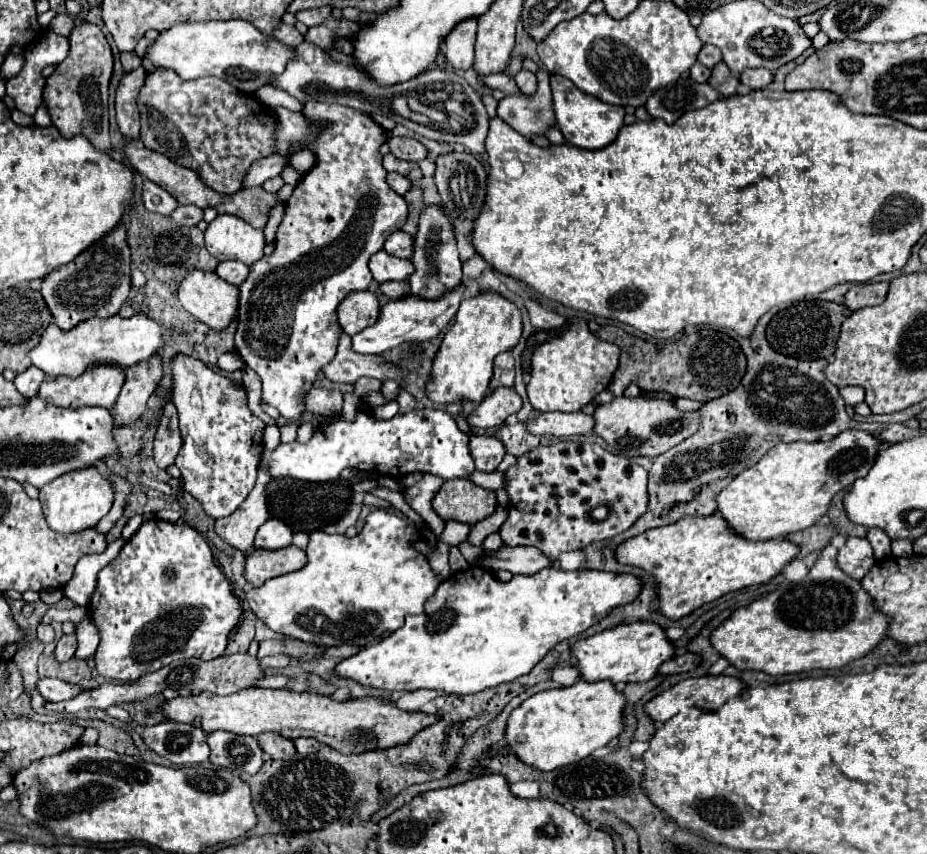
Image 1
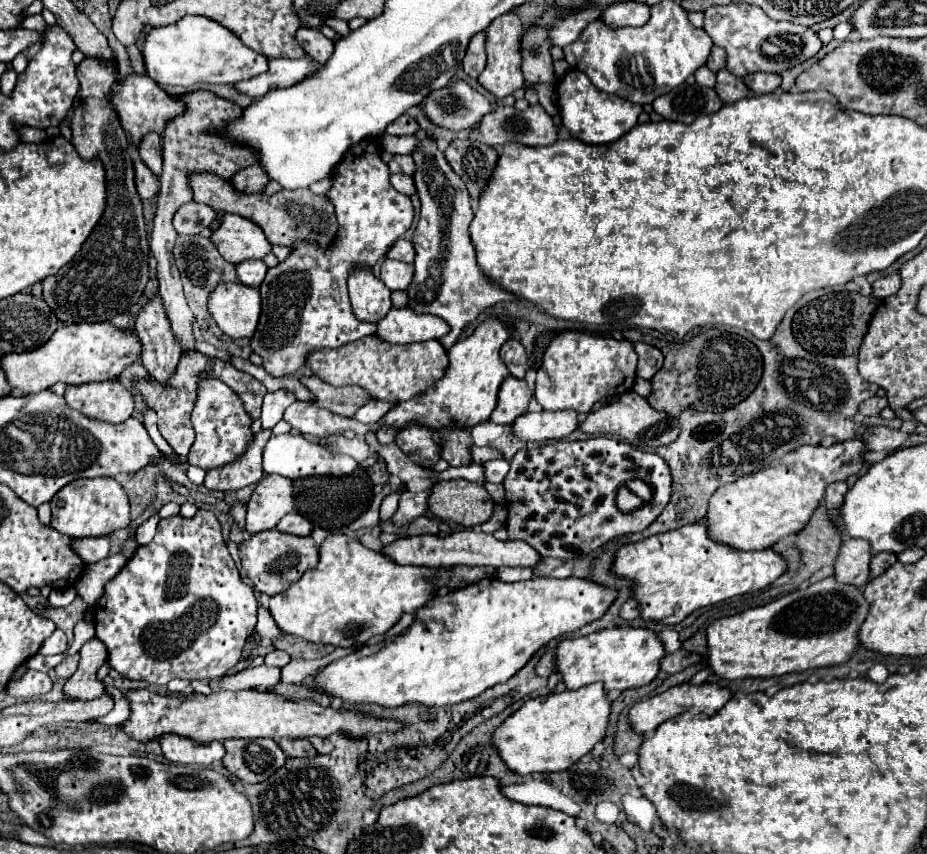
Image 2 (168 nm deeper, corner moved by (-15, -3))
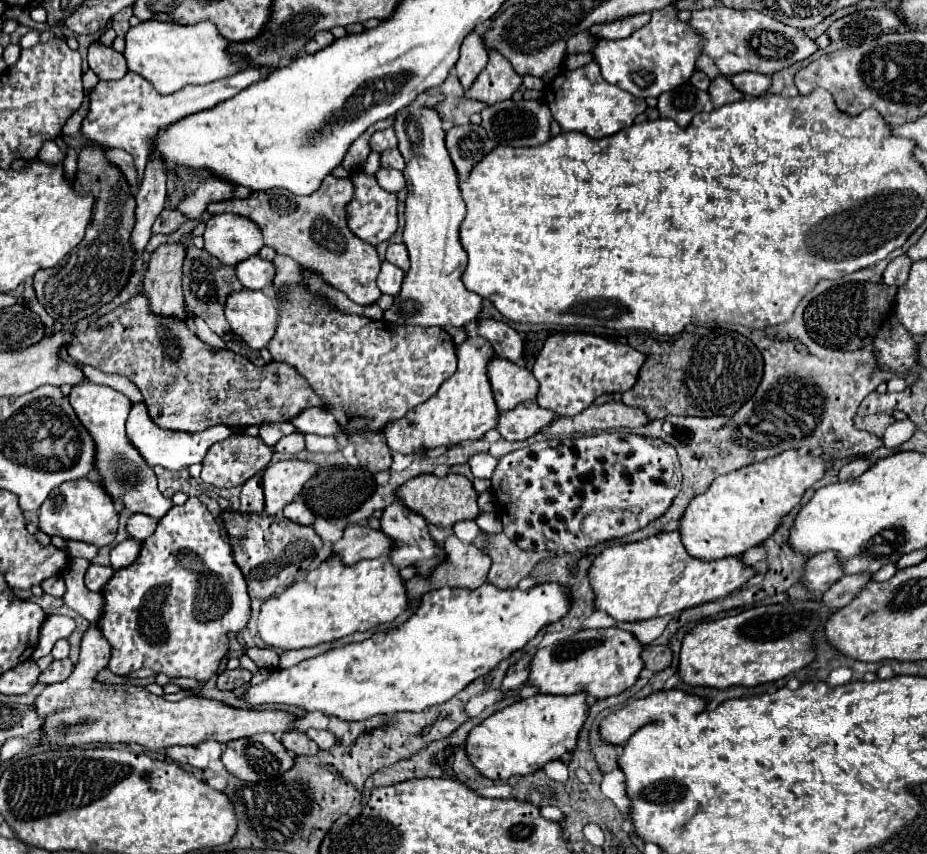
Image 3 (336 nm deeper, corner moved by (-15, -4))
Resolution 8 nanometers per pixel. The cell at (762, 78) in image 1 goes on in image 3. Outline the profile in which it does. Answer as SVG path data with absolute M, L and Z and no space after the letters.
M740 72L728 80L732 82L732 86L736 86L736 90L740 90L742 94L750 94L750 96L766 94L766 90L770 88L770 82L772 82L770 76L764 76L758 72Z

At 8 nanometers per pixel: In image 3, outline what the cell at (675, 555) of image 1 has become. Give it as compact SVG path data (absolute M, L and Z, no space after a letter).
M678 530L656 534L632 544L618 544L598 554L588 568L588 580L594 590L594 606L616 622L648 620L656 616L674 616L696 604L724 598L754 576L754 570L738 558L704 562L692 558L680 540Z

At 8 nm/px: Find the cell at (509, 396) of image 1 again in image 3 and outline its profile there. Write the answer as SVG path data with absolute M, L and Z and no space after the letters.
M494 356L488 362L488 378L498 410L512 410L516 404L536 398L538 382L534 374L506 358Z

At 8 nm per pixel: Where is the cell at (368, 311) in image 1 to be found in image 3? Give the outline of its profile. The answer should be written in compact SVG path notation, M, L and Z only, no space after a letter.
M332 174L324 178L320 188L310 196L296 196L288 190L274 192L254 192L246 200L224 200L208 206L210 214L242 214L254 220L262 234L264 244L272 246L278 254L294 258L304 268L320 274L332 288L344 292L352 302L360 306L370 306L380 298L376 286L376 276L380 272L380 260L376 248L362 242L352 234L346 222L346 206L354 196L354 186L348 178L334 178Z

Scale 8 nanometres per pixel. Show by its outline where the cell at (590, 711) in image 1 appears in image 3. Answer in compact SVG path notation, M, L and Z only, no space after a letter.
M584 692L570 696L536 694L494 712L482 724L474 726L466 738L466 754L472 766L490 780L526 776L574 750L586 714L588 704Z

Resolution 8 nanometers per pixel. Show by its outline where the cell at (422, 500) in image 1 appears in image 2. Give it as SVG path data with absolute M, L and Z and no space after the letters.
M406 491L406 493L402 493L398 511L394 513L394 523L404 527L410 523L410 519L426 513L428 511L428 497L430 497L430 491L420 491L420 493Z

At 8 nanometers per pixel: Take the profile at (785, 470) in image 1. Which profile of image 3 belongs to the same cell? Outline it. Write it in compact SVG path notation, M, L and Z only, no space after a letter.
M796 450L780 452L764 462L744 466L736 472L716 478L704 494L690 500L680 518L680 538L688 554L700 560L718 560L724 556L738 556L744 550L758 546L772 530L778 528L784 514L788 514L810 488L826 472L822 456L798 456Z

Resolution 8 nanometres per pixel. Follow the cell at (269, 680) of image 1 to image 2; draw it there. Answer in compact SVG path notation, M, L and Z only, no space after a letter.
M250 667L244 669L240 673L232 673L222 677L220 681L212 681L210 687L212 691L220 691L220 689L230 689L230 691L238 691L238 689L250 689L250 687L262 687L262 689L270 689L276 687L276 683L280 681L280 671L276 667Z

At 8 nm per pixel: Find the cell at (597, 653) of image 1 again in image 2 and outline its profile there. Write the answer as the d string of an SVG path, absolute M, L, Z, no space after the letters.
M614 627L590 633L586 637L564 639L556 651L556 669L568 689L580 689L602 681L606 691L626 691L632 687L650 685L660 671L660 661L664 655L666 649L656 631L646 627Z

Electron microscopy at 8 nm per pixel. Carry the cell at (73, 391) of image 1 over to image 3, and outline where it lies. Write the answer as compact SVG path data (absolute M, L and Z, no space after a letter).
M88 380L76 384L68 398L78 420L92 434L92 440L96 442L94 470L98 472L100 486L106 490L106 494L112 500L122 500L124 508L128 508L130 512L148 514L154 520L160 520L172 508L172 500L162 496L162 492L158 490L154 468L148 466L148 462L140 458L136 446L128 442L124 424L126 424L132 402L124 394L112 390L110 386L100 386Z

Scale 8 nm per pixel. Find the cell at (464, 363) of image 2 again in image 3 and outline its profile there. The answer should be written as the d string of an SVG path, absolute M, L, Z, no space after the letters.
M468 338L460 346L456 346L458 354L458 370L440 386L440 390L424 402L424 406L416 406L410 410L400 422L392 422L384 428L386 442L390 450L400 454L420 454L440 446L456 446L466 440L478 440L488 430L498 424L498 408L492 396L492 388L486 376L486 364L492 358L494 350L484 338Z

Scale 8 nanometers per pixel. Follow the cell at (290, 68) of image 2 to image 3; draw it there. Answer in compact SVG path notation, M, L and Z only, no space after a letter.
M248 68L242 70L240 74L234 74L232 78L224 78L224 80L216 80L210 84L202 84L202 86L186 86L174 94L158 94L150 82L146 82L144 78L140 78L138 74L128 72L122 80L116 82L104 82L100 80L92 90L90 90L90 106L88 106L88 114L82 120L82 128L80 134L98 146L104 148L122 148L128 154L132 154L134 158L134 168L138 172L138 184L142 180L146 162L148 162L148 154L150 154L150 140L156 136L156 132L172 122L178 122L198 110L206 110L216 106L216 102L224 102L232 96L236 96L240 90L244 90L246 86L258 82L260 78L266 78L266 74L260 74L260 70L256 68Z

